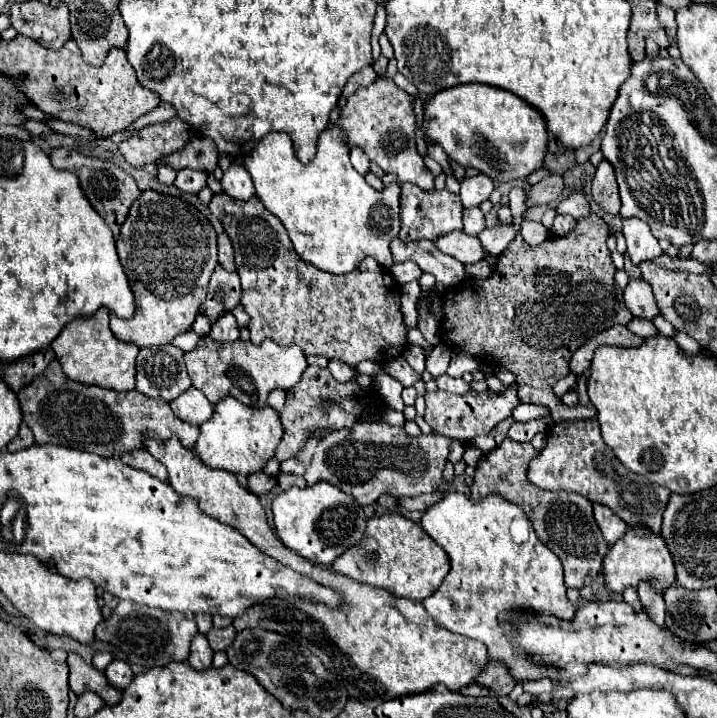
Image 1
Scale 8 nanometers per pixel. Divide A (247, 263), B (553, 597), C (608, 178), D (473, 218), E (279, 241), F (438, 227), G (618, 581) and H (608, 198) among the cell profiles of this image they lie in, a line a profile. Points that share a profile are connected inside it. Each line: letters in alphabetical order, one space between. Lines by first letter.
A E
B
C H
D
F
G

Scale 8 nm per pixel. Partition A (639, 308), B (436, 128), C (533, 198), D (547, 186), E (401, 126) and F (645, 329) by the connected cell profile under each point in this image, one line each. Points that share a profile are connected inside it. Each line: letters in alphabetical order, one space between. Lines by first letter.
A
B
C D
E
F

